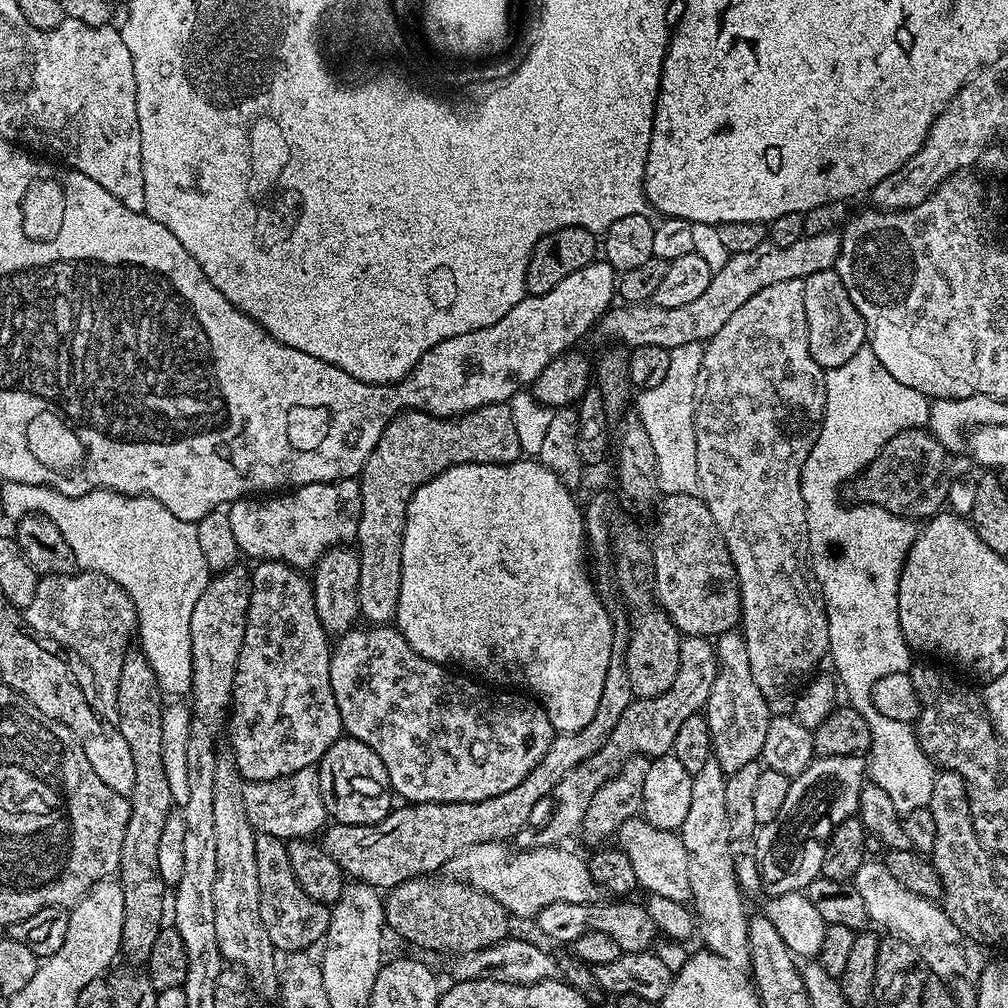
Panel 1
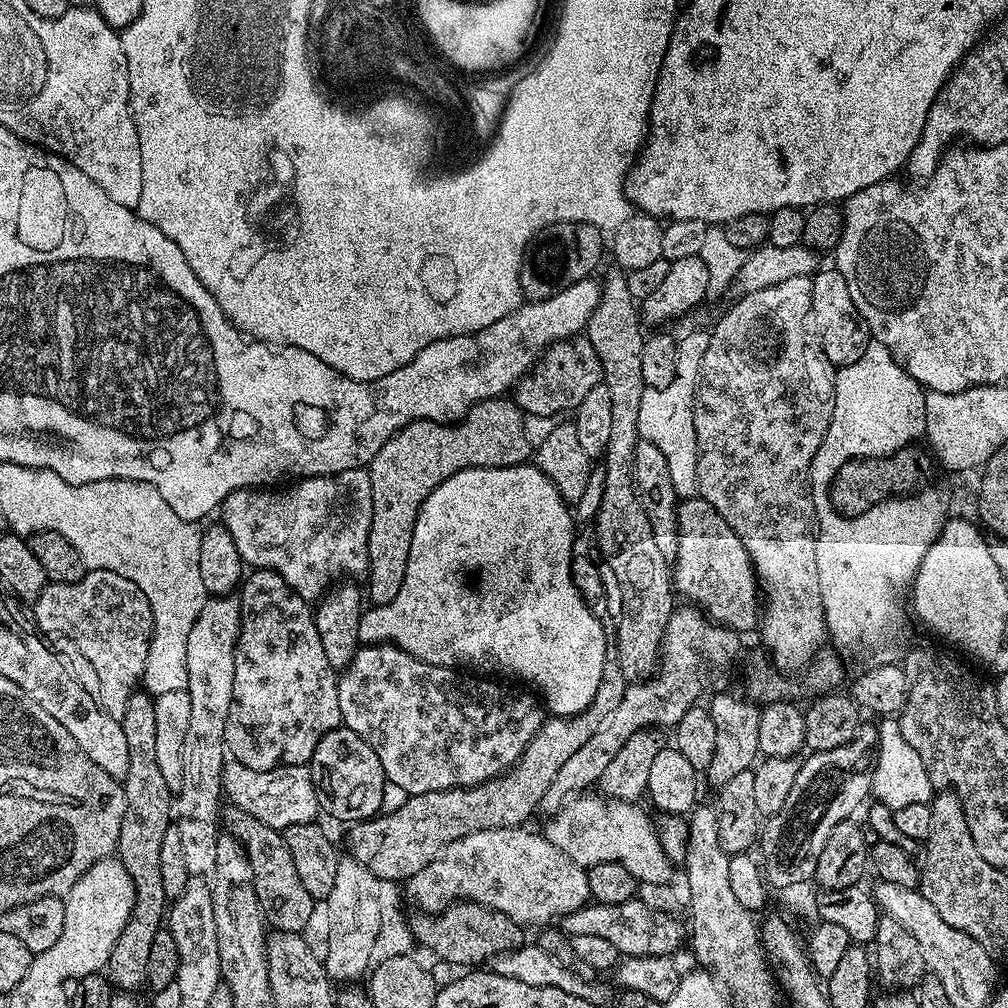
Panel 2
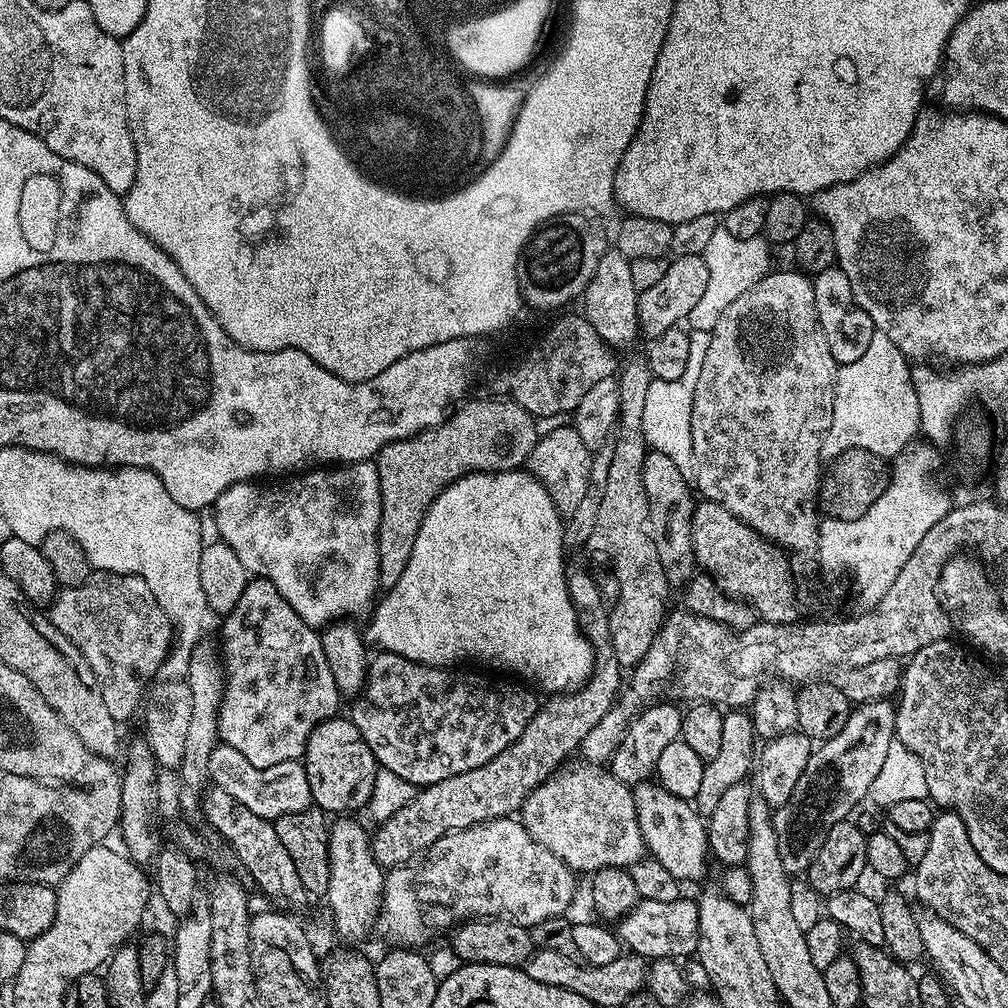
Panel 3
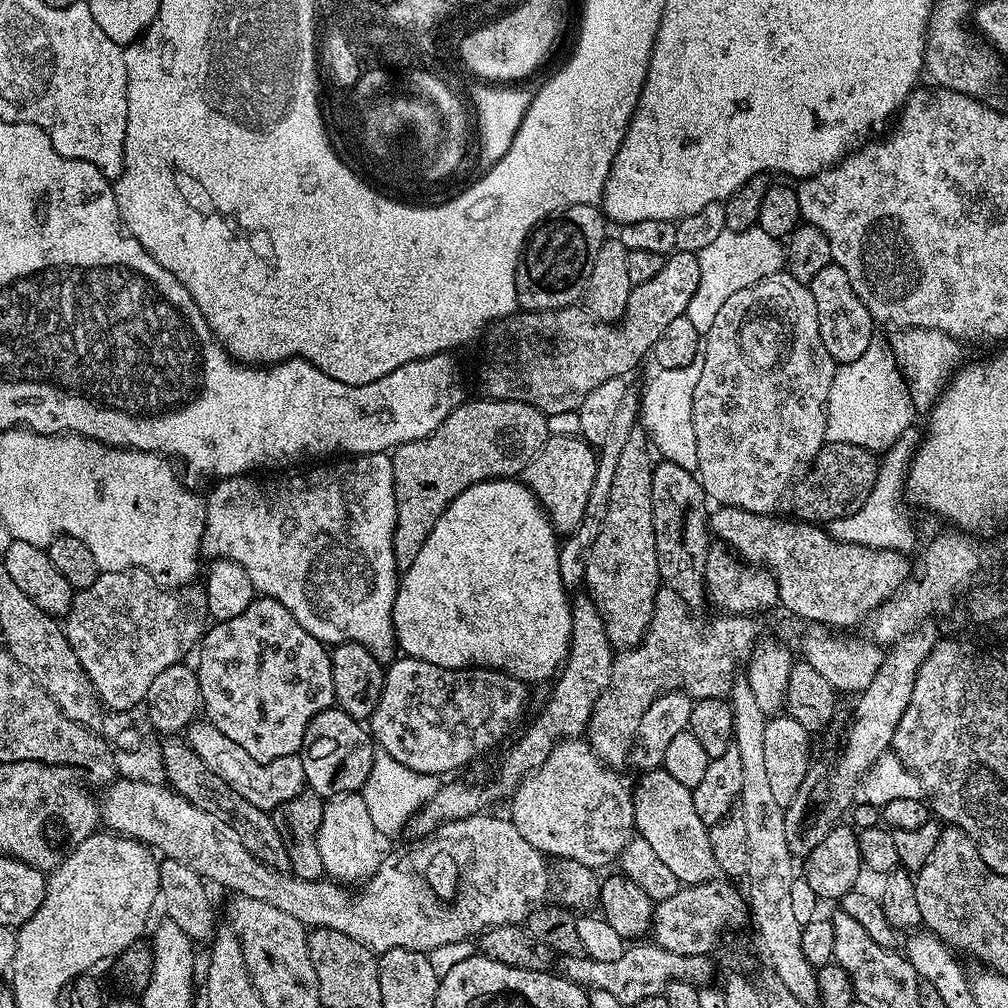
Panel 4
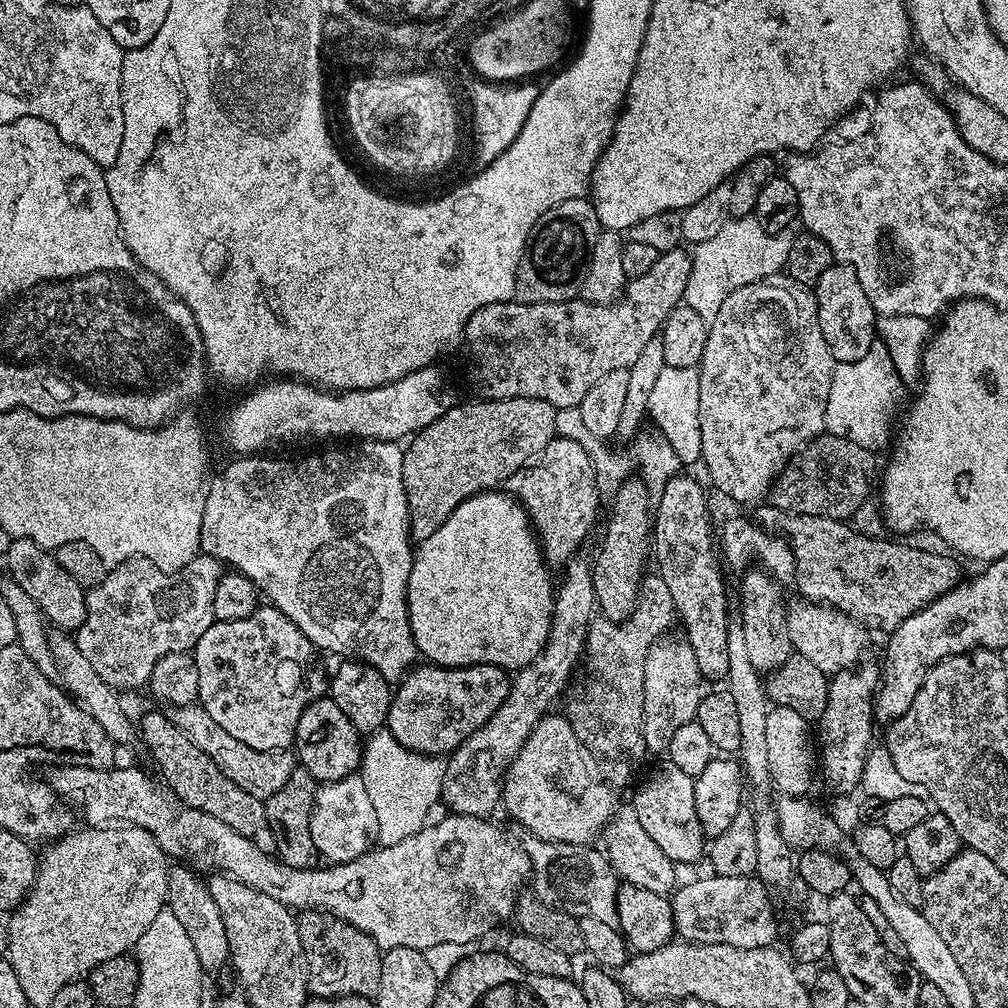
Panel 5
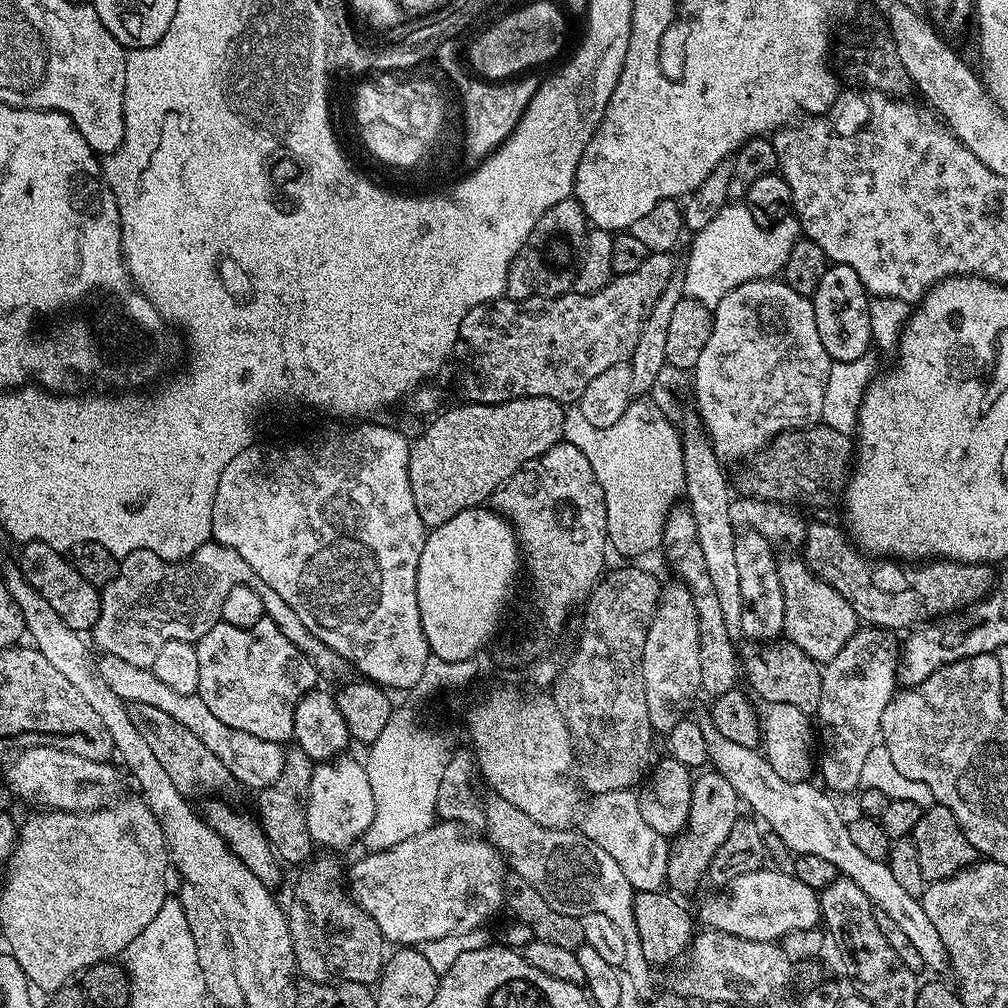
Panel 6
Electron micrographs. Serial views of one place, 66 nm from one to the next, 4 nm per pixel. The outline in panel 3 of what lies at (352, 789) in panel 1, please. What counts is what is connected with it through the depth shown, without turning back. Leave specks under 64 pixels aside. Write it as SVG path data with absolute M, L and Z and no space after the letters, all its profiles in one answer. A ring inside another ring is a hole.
M340 719L324 720L313 730L306 742L302 763L315 807L325 814L356 814L359 808L364 810L369 807L378 765L370 746L366 746L351 719Z

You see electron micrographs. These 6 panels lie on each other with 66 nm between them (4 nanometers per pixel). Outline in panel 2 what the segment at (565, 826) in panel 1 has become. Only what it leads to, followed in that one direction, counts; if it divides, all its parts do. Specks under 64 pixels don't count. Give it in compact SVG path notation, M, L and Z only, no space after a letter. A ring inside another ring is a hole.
M692 604L685 605L673 607L670 614L670 622L666 626L666 634L664 635L664 646L660 653L658 671L643 682L632 682L627 685L622 694L622 702L618 702L617 709L610 714L610 718L606 718L606 722L598 730L598 734L594 734L594 738L590 738L590 742L586 742L586 746L582 746L582 750L573 754L566 761L566 766L562 766L562 770L558 770L557 785L565 784L568 788L580 788L576 790L591 789L588 787L591 784L593 787L599 781L606 766L610 766L610 762L614 762L614 754L618 754L618 750L622 750L622 746L626 746L626 742L635 732L661 730L660 728L675 729L676 724L682 722L682 715L701 701L699 699L711 686L718 672L733 662L742 648L743 637L732 628L708 620L699 607Z

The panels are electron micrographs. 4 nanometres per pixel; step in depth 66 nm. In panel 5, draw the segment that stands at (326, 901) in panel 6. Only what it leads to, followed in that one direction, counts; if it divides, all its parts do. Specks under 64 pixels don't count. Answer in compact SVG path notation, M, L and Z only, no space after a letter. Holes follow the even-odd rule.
M304 910L296 916L298 938L302 938L302 954L308 967L308 991L312 996L366 996L375 997L378 982L382 982L382 950L362 930L350 926L342 918L329 912Z

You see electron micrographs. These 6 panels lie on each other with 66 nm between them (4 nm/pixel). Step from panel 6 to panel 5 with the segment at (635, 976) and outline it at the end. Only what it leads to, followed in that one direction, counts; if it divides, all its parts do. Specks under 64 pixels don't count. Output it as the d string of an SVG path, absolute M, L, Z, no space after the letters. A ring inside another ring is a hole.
M525 835L523 839L524 853L532 863L530 888L539 900L546 902L546 906L557 908L577 918L598 918L598 922L618 925L618 877L607 855L599 847L566 842L551 844L530 835Z

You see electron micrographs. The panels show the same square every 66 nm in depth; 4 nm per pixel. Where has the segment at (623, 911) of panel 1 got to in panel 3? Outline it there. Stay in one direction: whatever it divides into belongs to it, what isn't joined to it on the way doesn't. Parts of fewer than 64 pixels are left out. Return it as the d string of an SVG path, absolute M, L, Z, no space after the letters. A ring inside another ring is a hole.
M681 898L674 902L641 900L618 921L621 945L629 953L644 957L645 961L676 960L680 956L692 956L700 941L698 930L698 904L695 899Z

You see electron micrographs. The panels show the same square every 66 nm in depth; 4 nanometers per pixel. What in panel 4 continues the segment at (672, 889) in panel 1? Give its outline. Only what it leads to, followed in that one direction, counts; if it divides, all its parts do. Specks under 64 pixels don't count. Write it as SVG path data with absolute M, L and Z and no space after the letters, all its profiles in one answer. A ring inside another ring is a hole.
M587 739L562 740L512 793L512 824L545 857L582 862L601 870L611 860L619 861L634 835L633 793L620 781L620 775L592 751Z

